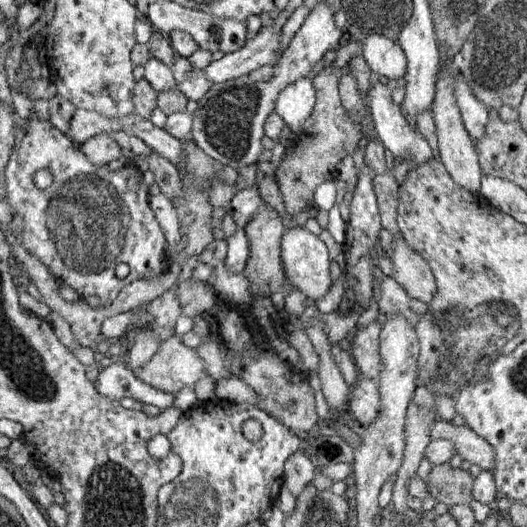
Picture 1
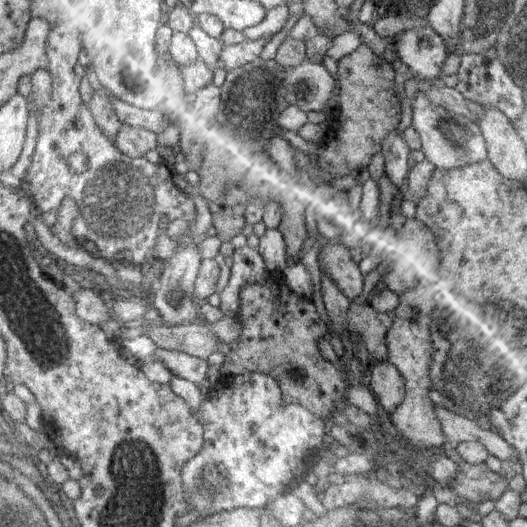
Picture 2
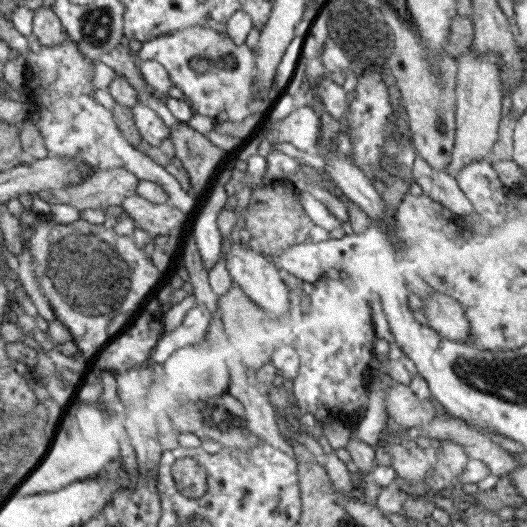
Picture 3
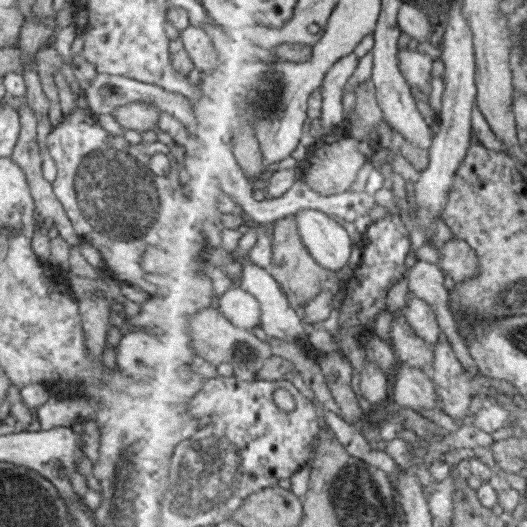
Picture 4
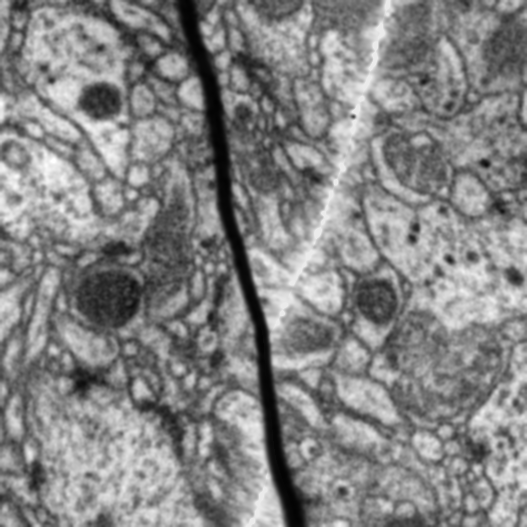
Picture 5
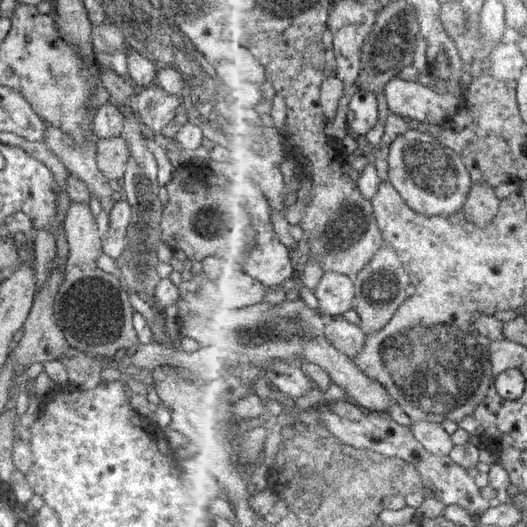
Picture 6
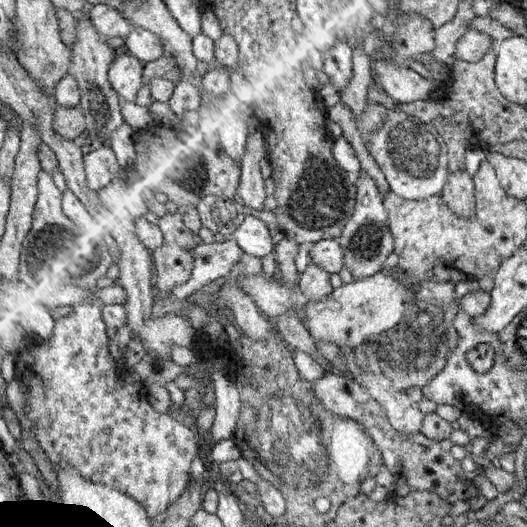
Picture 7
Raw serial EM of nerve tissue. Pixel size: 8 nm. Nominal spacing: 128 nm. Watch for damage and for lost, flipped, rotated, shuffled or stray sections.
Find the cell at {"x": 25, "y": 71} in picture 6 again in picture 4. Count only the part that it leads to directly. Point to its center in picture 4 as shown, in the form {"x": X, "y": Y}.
{"x": 120, "y": 10}

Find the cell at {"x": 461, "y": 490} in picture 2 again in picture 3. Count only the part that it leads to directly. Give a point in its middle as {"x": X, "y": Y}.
{"x": 504, "y": 495}

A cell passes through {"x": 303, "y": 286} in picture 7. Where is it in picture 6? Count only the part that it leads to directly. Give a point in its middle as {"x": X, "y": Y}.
{"x": 347, "y": 336}

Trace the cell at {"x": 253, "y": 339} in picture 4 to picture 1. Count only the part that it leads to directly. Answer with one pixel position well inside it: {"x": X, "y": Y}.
{"x": 174, "y": 367}

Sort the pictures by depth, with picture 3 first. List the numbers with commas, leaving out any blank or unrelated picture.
3, 4, 1, 2, 5, 6, 7

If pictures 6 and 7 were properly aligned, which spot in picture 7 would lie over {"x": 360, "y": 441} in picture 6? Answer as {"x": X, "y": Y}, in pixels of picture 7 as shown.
{"x": 328, "y": 409}

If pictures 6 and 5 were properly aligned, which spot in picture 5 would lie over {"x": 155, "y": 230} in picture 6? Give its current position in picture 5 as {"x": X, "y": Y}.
{"x": 185, "y": 216}

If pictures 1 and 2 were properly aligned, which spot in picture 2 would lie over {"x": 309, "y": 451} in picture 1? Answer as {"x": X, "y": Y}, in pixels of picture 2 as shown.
{"x": 342, "y": 440}

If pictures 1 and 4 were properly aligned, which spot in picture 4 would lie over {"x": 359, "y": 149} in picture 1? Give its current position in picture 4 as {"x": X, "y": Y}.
{"x": 396, "y": 138}

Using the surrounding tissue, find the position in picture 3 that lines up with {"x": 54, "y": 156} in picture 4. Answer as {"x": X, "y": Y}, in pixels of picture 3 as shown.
{"x": 18, "y": 244}

